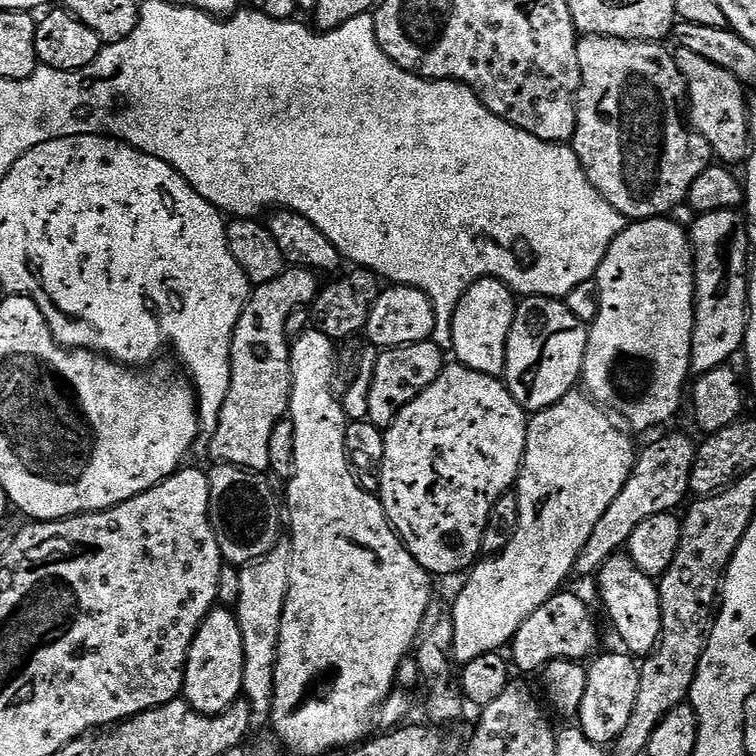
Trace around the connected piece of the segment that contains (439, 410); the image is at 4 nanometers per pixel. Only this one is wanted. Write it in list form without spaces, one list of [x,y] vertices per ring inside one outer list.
[[[448,362],[438,374],[438,378],[434,378],[434,382],[430,382],[430,386],[426,386],[426,390],[422,390],[422,394],[418,394],[418,398],[414,398],[414,402],[406,405],[384,432],[386,454],[380,471],[380,491],[378,493],[380,505],[384,508],[384,513],[388,515],[388,521],[392,523],[392,528],[399,536],[400,541],[404,543],[406,551],[433,577],[452,576],[455,572],[464,574],[477,563],[482,552],[480,543],[488,525],[490,510],[494,506],[494,502],[498,502],[501,494],[509,491],[515,485],[516,477],[520,475],[520,463],[524,461],[529,419],[529,413],[525,412],[522,406],[518,406],[518,402],[510,394],[508,385],[504,383],[503,379],[470,370],[459,362]]]

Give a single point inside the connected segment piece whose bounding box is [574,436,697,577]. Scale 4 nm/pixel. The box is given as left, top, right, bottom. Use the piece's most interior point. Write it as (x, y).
(659, 480)

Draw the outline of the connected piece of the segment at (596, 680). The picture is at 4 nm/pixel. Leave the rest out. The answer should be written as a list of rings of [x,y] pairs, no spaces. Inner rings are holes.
[[[620,652],[597,655],[586,668],[586,694],[578,715],[578,727],[590,742],[601,746],[611,745],[620,737],[622,730],[626,730],[630,714],[634,714],[634,702],[638,702],[640,670],[637,661],[631,655]]]

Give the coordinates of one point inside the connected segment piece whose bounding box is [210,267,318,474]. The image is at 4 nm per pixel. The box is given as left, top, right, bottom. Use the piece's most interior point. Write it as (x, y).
(260, 371)

